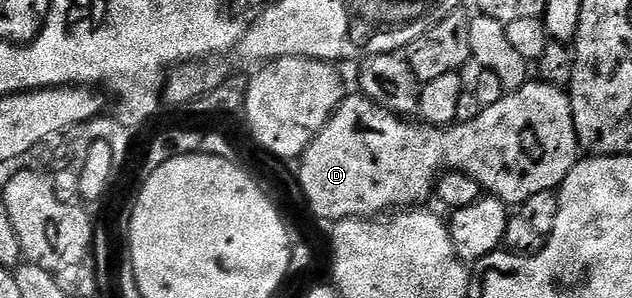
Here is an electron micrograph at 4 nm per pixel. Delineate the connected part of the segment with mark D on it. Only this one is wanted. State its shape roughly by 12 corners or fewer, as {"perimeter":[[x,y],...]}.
{"perimeter":[[529,81],[430,127],[345,98],[304,155],[320,214],[383,216],[461,171],[555,192],[581,154],[567,90]]}

